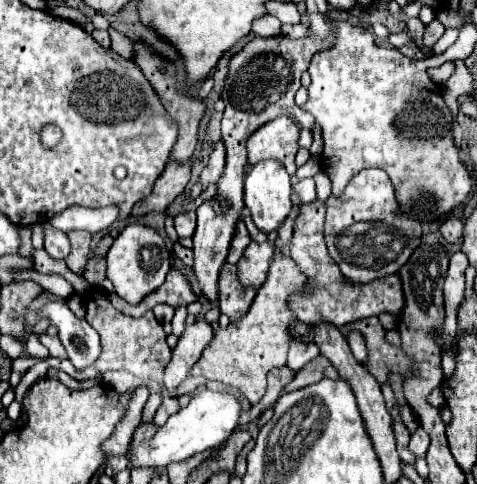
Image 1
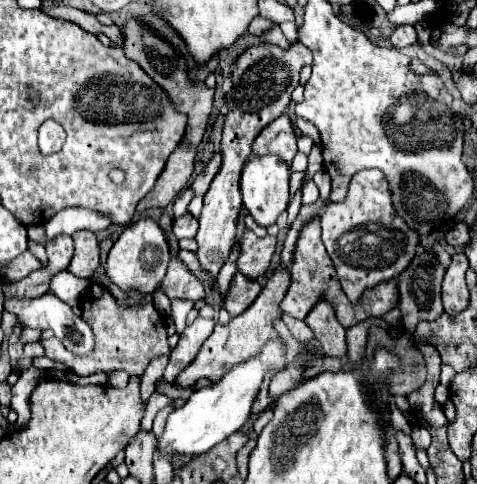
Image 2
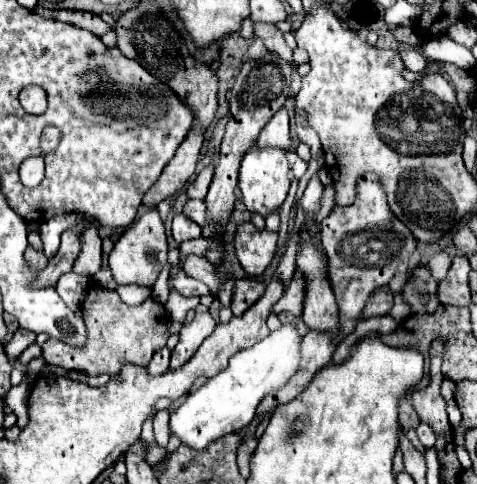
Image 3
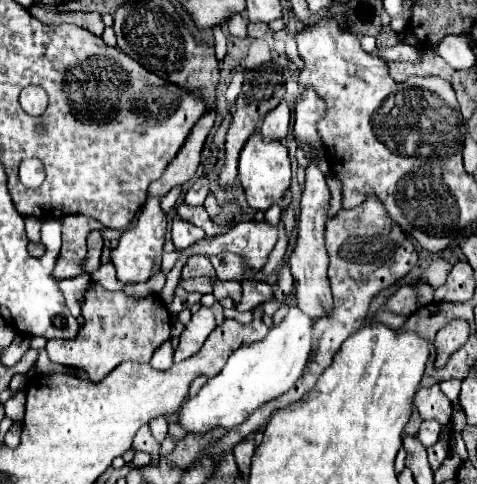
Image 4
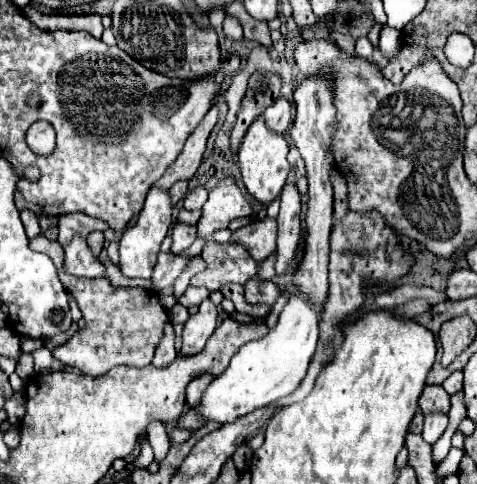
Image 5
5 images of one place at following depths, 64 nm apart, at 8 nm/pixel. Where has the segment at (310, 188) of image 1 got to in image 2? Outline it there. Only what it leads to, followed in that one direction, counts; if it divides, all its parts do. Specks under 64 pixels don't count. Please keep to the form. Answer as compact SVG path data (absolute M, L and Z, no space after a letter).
M313 180L302 186L302 204L314 204L318 200L318 188Z

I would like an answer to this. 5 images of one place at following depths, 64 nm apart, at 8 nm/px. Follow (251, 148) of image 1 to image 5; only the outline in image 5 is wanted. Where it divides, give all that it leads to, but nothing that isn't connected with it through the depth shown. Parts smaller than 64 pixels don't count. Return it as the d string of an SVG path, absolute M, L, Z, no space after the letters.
M284 96L278 98L270 108L266 108L264 122L268 124L268 130L284 134L288 130L290 122L292 122L292 106L290 106L290 102Z

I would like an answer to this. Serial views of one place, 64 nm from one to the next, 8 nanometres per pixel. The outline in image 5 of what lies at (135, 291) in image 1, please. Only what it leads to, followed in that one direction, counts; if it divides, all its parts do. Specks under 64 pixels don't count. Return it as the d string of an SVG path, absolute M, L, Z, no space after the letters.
M150 188L148 196L146 196L146 202L144 202L144 208L142 208L142 212L138 216L138 222L132 228L126 228L122 238L120 238L118 268L126 278L150 280L152 270L156 266L156 256L160 254L160 244L166 238L170 222L172 222L172 204L170 204L168 190Z

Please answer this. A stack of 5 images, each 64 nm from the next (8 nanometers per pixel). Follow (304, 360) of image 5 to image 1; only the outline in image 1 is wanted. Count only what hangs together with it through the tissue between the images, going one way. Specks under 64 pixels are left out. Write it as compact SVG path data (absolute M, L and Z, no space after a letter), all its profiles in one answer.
M212 390L198 392L186 408L182 408L178 414L170 416L164 426L158 428L158 432L142 442L138 448L132 450L132 458L128 468L158 468L168 466L172 462L188 460L194 454L200 454L204 450L210 450L224 442L236 428L240 416L240 404L230 394L218 394Z

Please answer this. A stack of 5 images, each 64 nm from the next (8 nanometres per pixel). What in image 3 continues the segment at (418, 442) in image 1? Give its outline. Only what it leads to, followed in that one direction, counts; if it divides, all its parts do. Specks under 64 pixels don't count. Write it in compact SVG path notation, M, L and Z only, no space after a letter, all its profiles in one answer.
M420 424L420 426L416 428L416 434L418 434L418 440L420 440L426 448L432 448L432 446L434 446L436 434L434 434L434 430L432 430L428 424Z

